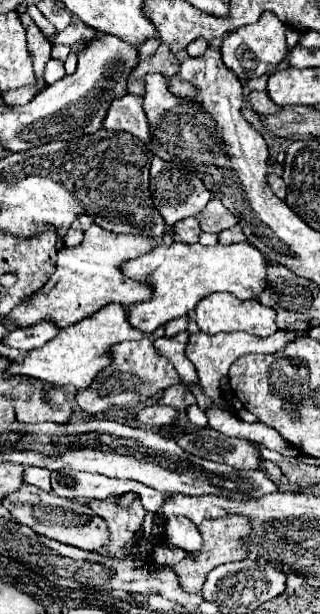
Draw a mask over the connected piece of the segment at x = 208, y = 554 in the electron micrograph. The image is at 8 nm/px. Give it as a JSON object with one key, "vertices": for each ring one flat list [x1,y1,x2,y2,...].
{"vertices":[[230,514,230,516,224,516,224,518,204,520,198,526,198,532,202,536,202,548,198,552,190,552,186,556,186,560,180,562,180,568,172,568,174,574,178,576,178,582,180,582,182,590,184,592,190,592,190,594,200,594,202,592,202,586,204,586,204,580,206,580,208,572,212,568,216,568,218,564,234,562,234,560,244,560,248,556,248,548,242,542,250,536,252,524,244,516]]}

